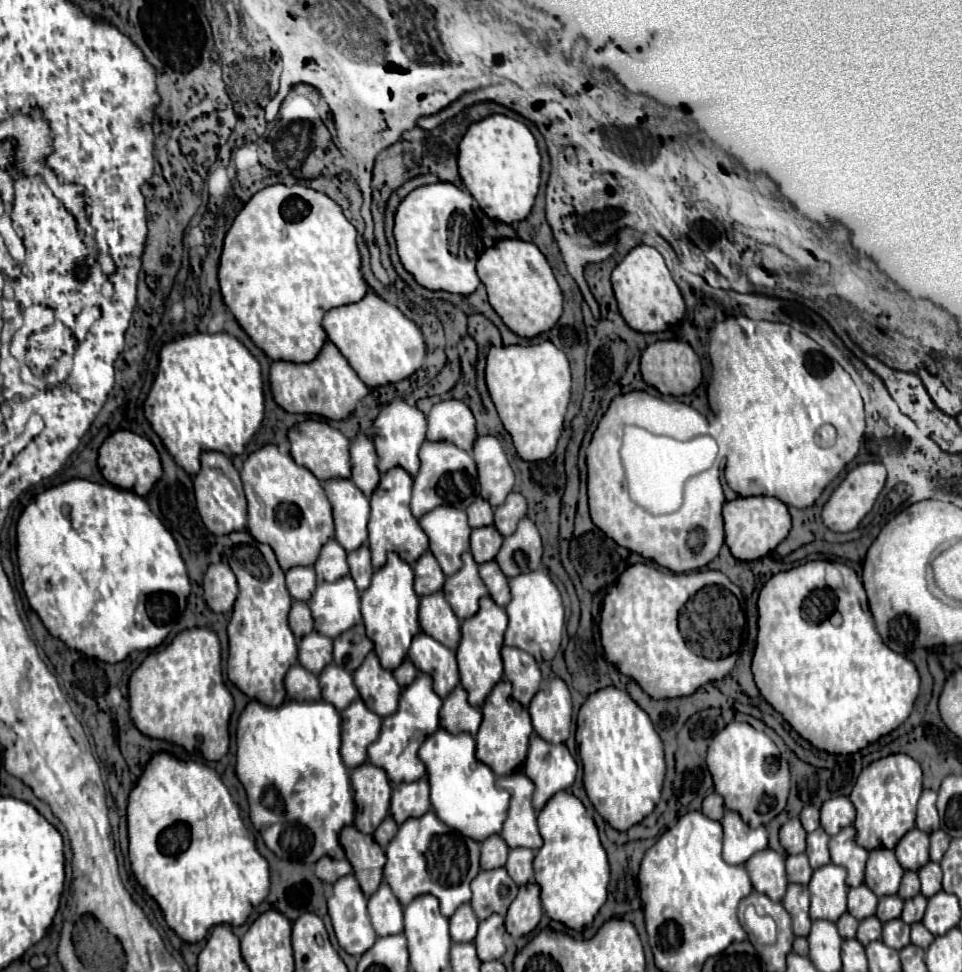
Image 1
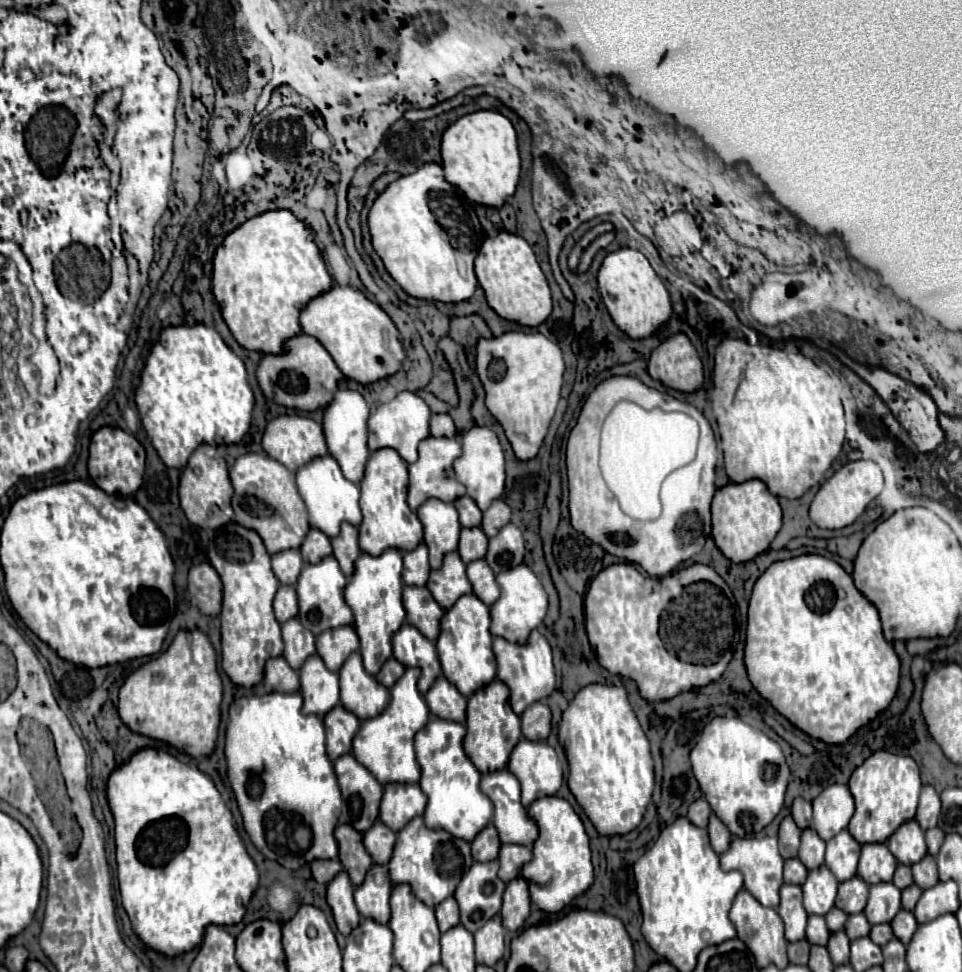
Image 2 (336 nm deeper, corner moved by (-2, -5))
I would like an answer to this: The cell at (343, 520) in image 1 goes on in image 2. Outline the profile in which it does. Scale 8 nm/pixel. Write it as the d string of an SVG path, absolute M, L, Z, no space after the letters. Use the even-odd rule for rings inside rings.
M330 454L318 456L318 458L310 460L308 464L304 464L302 468L298 468L296 484L298 484L298 492L304 498L306 508L308 508L308 522L314 528L322 530L328 538L338 536L342 522L350 522L354 526L358 526L362 522L362 514L360 514L360 506L358 506L360 488L358 488L358 484L344 478L340 466L336 464L336 460Z

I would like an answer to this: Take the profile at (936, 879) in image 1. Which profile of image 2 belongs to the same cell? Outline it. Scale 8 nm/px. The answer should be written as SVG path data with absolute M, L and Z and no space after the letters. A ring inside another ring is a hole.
M926 854L920 862L912 864L912 876L914 876L914 884L920 886L922 890L934 886L938 882L938 866L936 866L936 858Z

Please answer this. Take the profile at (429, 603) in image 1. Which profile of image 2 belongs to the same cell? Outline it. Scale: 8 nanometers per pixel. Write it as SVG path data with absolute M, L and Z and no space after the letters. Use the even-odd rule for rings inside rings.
M404 586L402 590L402 602L406 610L406 622L414 628L418 628L426 638L436 642L440 618L444 616L444 610L434 602L432 594L424 586Z

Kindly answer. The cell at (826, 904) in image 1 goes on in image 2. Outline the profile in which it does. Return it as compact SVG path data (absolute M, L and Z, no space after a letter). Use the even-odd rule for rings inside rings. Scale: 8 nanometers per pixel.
M820 866L808 872L808 878L802 884L802 890L804 890L806 912L824 916L834 906L838 880L826 866Z

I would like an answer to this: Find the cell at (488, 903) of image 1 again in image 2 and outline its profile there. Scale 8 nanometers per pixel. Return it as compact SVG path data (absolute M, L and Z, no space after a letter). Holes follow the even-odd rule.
M496 860L474 862L454 892L454 898L460 906L460 922L470 932L476 932L500 912L504 882L496 876L496 872Z

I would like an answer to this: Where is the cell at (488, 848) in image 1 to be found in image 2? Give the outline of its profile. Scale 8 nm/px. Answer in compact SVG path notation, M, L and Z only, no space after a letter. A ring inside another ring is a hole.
M492 824L484 826L476 838L470 842L472 846L472 856L476 862L488 862L488 860L496 860L498 858L498 852L500 852L500 838L498 838L498 832Z

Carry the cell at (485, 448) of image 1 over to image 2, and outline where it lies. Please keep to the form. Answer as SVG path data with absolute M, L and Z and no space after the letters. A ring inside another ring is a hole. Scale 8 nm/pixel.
M472 426L462 434L462 456L454 462L454 472L458 482L466 486L466 494L478 502L480 510L486 510L492 500L500 498L504 492L504 454L498 436L486 426Z

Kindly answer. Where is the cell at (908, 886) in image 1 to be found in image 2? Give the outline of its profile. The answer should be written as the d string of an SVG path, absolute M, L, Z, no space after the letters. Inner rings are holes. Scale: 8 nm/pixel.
M898 864L896 872L894 872L894 880L892 880L898 888L906 888L910 886L914 880L912 880L912 872L910 872L910 866L904 866L904 864Z

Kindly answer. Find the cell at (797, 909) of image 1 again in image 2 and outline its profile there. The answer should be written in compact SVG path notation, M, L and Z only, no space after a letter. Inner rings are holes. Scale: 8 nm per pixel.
M782 884L778 914L784 920L784 934L788 942L798 942L804 938L808 914L802 906L802 888L796 884Z

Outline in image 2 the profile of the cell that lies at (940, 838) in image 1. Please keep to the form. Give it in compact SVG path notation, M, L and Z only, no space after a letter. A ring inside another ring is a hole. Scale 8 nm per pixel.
M930 828L928 832L926 832L926 844L928 844L928 852L932 854L932 856L936 856L938 854L938 850L940 850L940 846L942 846L942 842L944 842L944 832L940 830L940 828Z

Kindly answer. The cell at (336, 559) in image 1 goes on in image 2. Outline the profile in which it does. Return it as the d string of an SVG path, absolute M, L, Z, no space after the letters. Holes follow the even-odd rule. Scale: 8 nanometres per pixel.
M310 528L302 546L300 546L300 554L302 554L304 562L310 562L310 564L330 556L332 554L330 538L326 534L322 534L318 528Z

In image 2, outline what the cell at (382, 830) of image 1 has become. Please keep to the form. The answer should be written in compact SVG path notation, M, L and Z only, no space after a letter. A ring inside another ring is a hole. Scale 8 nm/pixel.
M380 820L374 822L374 826L364 834L364 846L372 856L374 864L380 864L380 866L386 866L390 862L394 842L396 842L396 834Z

